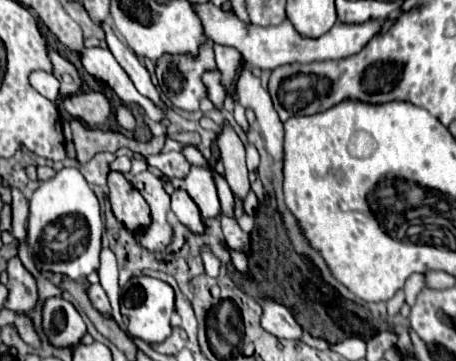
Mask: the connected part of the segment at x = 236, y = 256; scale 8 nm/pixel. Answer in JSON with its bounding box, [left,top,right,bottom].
[225,244,247,272]

